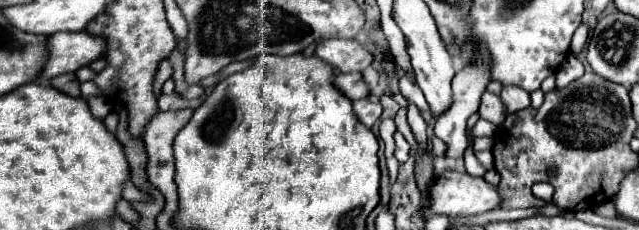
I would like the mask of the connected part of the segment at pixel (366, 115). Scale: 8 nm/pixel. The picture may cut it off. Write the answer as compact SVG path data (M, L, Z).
M363 98L361 102L353 102L353 108L355 108L355 112L357 112L357 118L365 124L365 126L373 126L379 118L381 118L381 114L383 114L383 106L381 104L373 104L373 102L369 102L367 98Z

